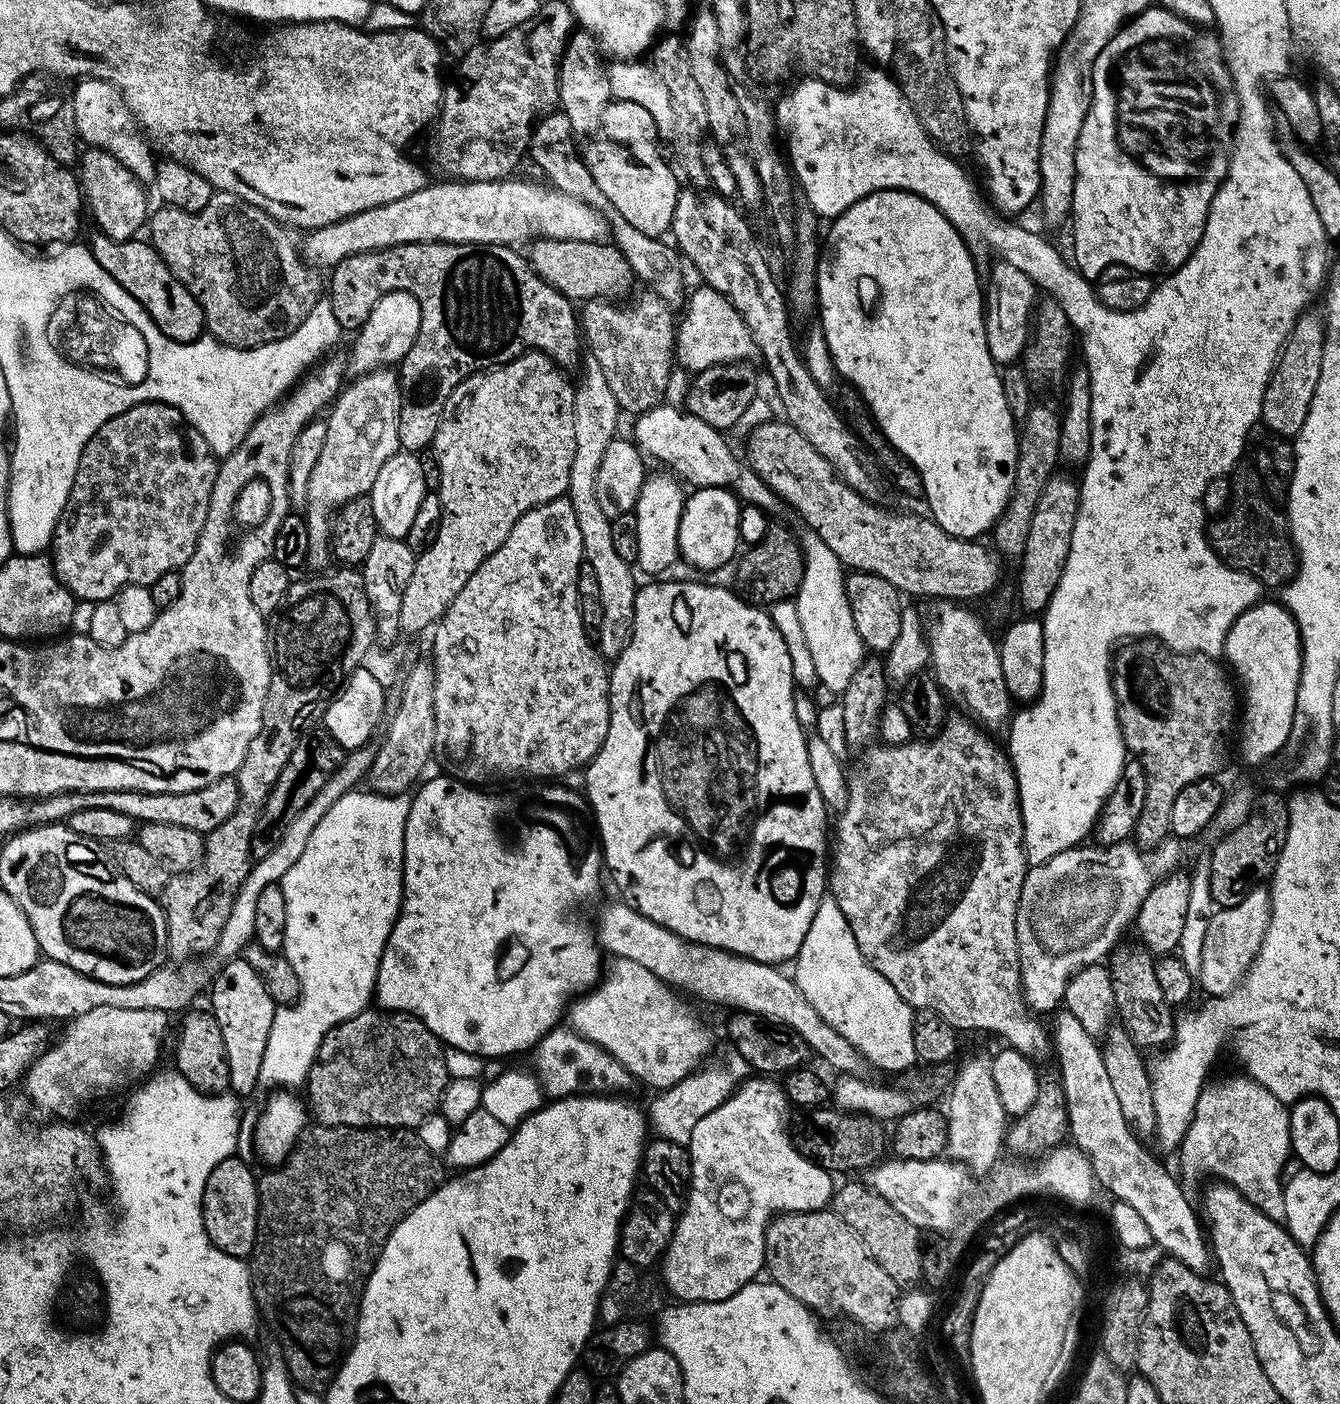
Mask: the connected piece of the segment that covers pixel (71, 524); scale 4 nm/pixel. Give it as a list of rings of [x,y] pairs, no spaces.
[[[144,400],[143,403],[134,405],[130,410],[110,418],[110,422],[106,422],[100,427],[94,434],[94,438],[90,438],[90,442],[86,442],[86,446],[78,458],[78,470],[72,479],[69,500],[57,520],[55,536],[52,538],[50,547],[52,571],[71,590],[77,601],[97,602],[111,601],[116,593],[128,584],[151,586],[154,582],[158,582],[158,578],[162,578],[162,574],[183,569],[184,564],[190,562],[190,558],[198,546],[202,526],[206,526],[206,514],[210,510],[210,494],[214,490],[217,467],[218,457],[210,450],[206,438],[202,438],[202,434],[198,434],[194,425],[174,406],[161,404],[159,400]]]

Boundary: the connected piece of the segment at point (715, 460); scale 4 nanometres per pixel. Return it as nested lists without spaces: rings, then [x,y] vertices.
[[[659,404],[651,408],[650,411],[646,411],[641,413],[635,420],[637,420],[634,426],[634,434],[632,434],[635,443],[652,459],[652,457],[656,458],[658,461],[666,464],[670,469],[668,469],[671,473],[674,473],[681,481],[686,480],[692,488],[729,488],[732,492],[734,492],[737,497],[743,502],[747,504],[758,505],[759,508],[764,511],[771,511],[772,506],[778,502],[778,497],[775,492],[772,491],[771,488],[765,483],[763,479],[755,471],[749,468],[741,459],[740,461],[734,456],[731,448],[728,446],[727,442],[724,440],[723,436],[725,436],[719,429],[716,429],[710,426],[706,422],[702,422],[700,418],[694,418],[693,415],[688,414],[687,412],[680,411],[672,406],[666,406],[667,404]]]

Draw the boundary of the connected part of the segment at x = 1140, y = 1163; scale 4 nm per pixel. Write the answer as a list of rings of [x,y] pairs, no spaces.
[[[1065,1008],[1057,1009],[1050,1023],[1050,1036],[1054,1056],[1058,1058],[1060,1066],[1060,1085],[1063,1090],[1064,1104],[1067,1106],[1069,1137],[1073,1145],[1077,1147],[1091,1164],[1092,1173],[1095,1174],[1097,1183],[1104,1187],[1120,1201],[1126,1203],[1131,1211],[1134,1211],[1146,1222],[1146,1226],[1152,1235],[1152,1244],[1160,1247],[1164,1254],[1171,1259],[1182,1262],[1195,1272],[1203,1273],[1204,1267],[1210,1264],[1210,1244],[1202,1231],[1202,1220],[1188,1200],[1181,1186],[1175,1178],[1152,1155],[1147,1154],[1141,1143],[1143,1141],[1132,1131],[1126,1122],[1115,1095],[1114,1086],[1111,1085],[1104,1060],[1103,1051],[1095,1037],[1083,1029],[1082,1022],[1070,1014]]]

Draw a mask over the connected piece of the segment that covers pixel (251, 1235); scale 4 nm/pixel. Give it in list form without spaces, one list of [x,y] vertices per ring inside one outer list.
[[[233,1154],[218,1162],[206,1178],[206,1190],[202,1202],[202,1214],[206,1234],[218,1250],[231,1256],[251,1257],[256,1244],[256,1227],[258,1226],[258,1190],[256,1189],[257,1173],[248,1169],[249,1161]]]

